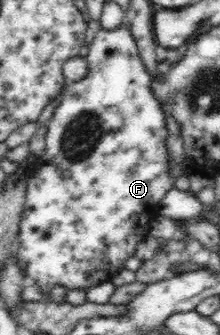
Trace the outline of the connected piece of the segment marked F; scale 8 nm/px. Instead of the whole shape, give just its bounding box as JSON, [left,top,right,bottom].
[16,22,174,300]

